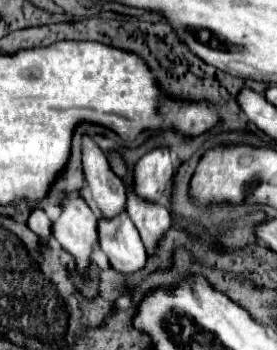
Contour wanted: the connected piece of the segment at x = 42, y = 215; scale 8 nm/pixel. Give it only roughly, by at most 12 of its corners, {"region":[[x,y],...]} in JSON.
{"region":[[32,209],[28,227],[40,239],[52,237],[52,223],[44,209]]}

